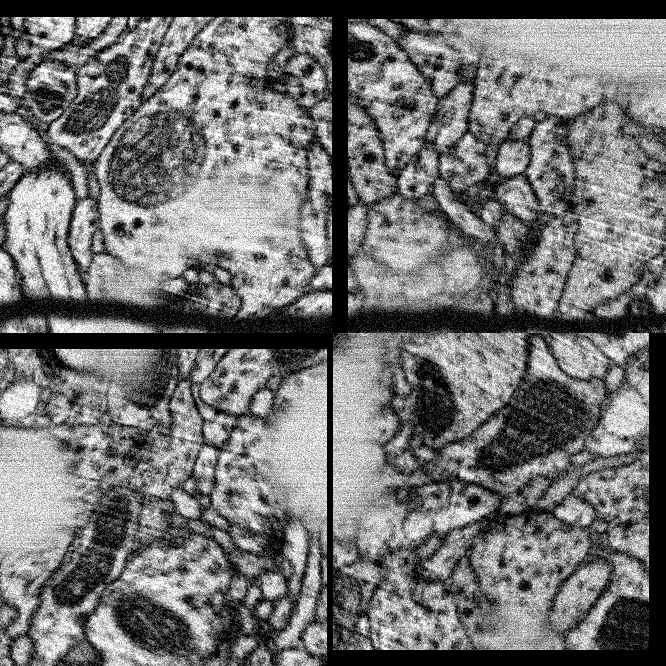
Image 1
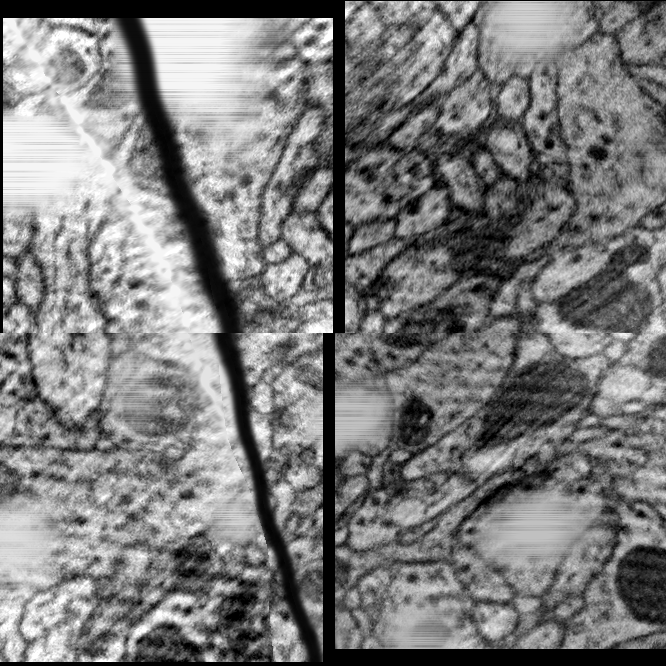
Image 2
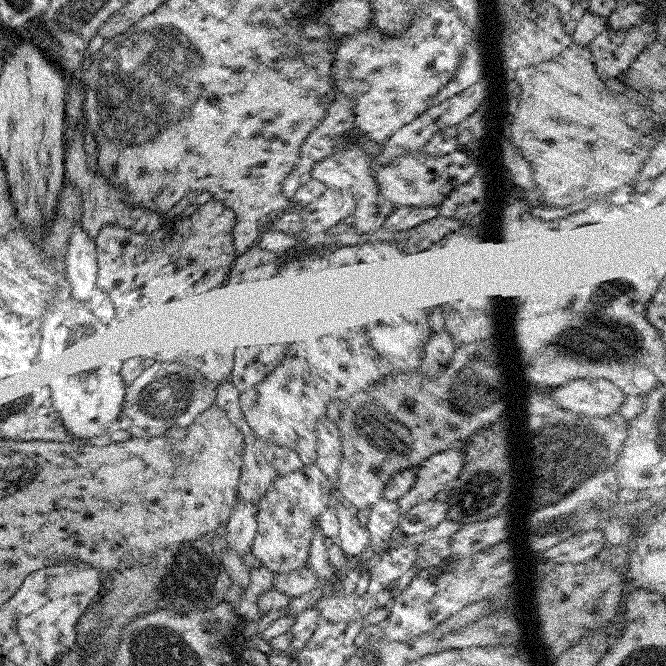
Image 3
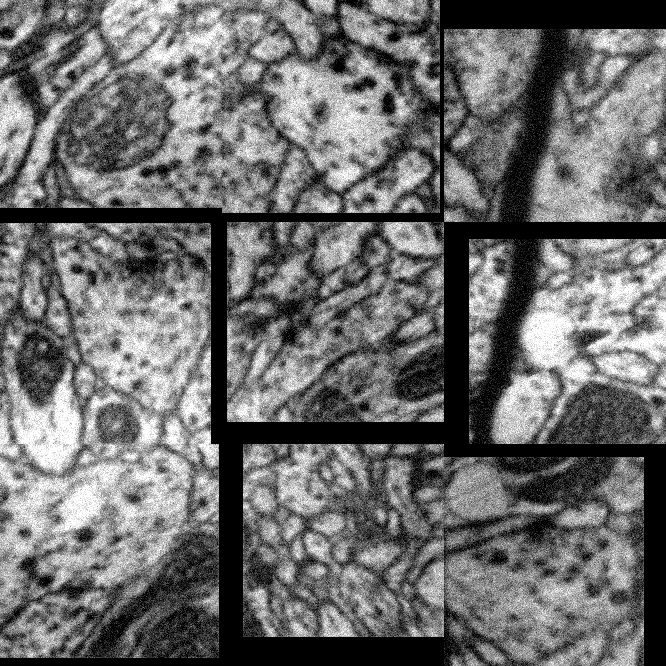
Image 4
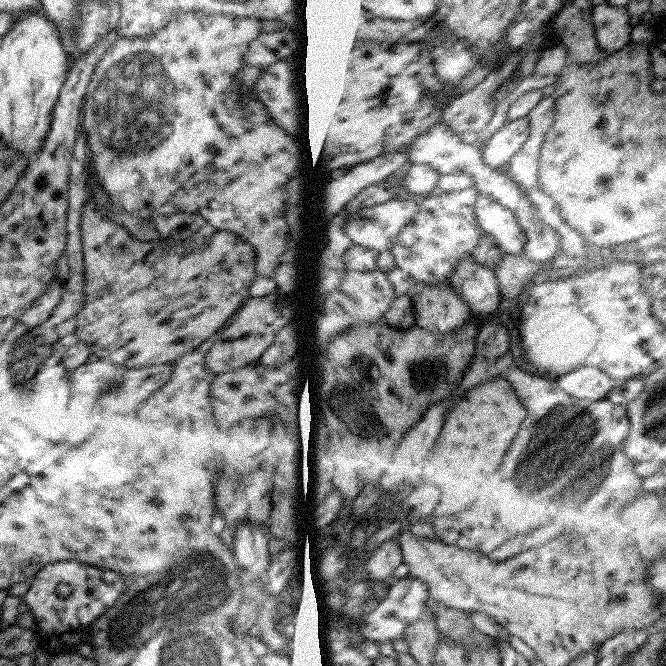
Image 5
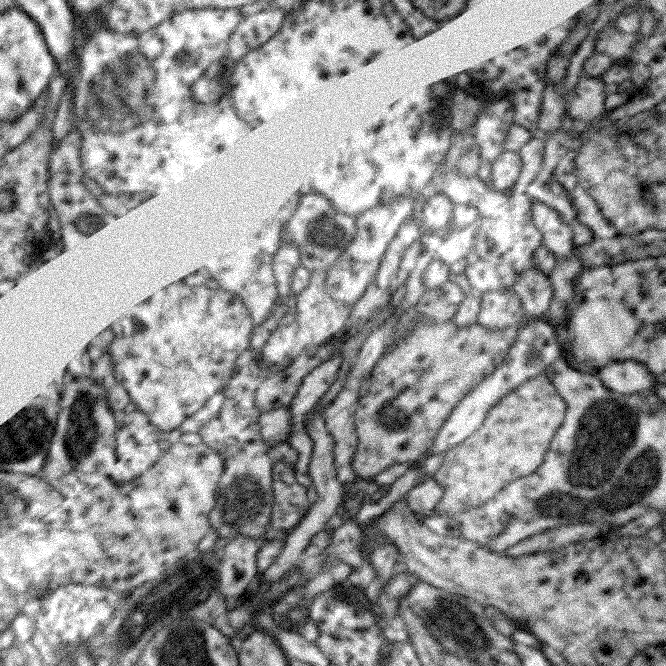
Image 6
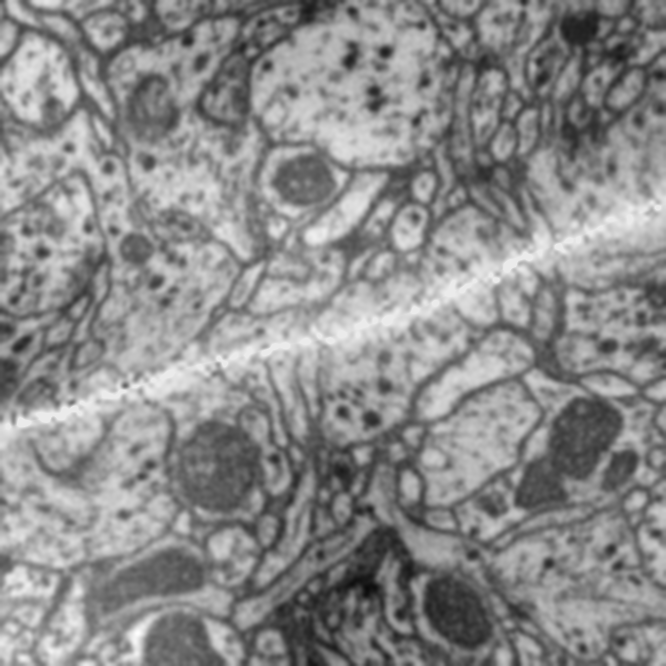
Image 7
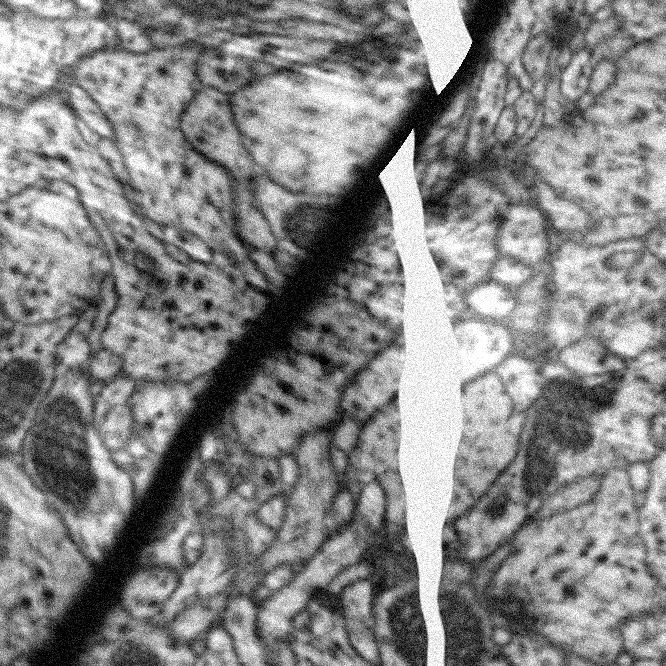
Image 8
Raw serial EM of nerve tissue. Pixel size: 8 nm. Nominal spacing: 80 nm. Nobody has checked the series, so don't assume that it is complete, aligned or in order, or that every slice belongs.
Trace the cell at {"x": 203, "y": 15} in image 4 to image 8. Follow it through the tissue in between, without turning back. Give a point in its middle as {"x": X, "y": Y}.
{"x": 171, "y": 179}

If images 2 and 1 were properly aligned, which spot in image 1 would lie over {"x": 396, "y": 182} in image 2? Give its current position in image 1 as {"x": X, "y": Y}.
{"x": 425, "y": 239}

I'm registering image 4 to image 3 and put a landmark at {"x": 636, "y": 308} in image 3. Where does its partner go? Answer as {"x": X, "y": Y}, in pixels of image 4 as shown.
{"x": 622, "y": 313}

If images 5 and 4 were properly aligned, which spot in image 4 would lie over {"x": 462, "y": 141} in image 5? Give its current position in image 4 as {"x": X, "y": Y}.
{"x": 484, "y": 196}

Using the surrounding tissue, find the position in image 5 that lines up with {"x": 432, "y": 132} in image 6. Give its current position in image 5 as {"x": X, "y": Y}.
{"x": 427, "y": 116}

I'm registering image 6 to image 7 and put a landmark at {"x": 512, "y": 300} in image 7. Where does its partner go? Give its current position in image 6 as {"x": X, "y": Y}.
{"x": 537, "y": 295}

